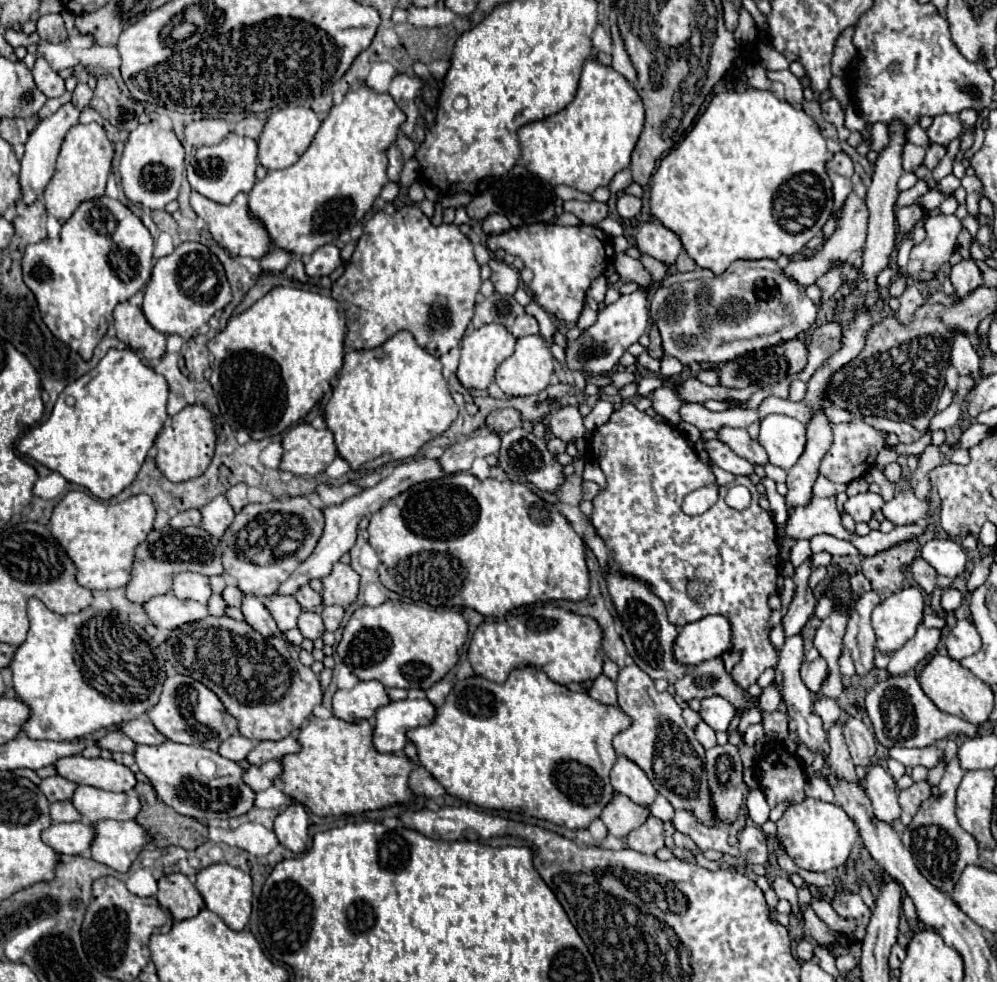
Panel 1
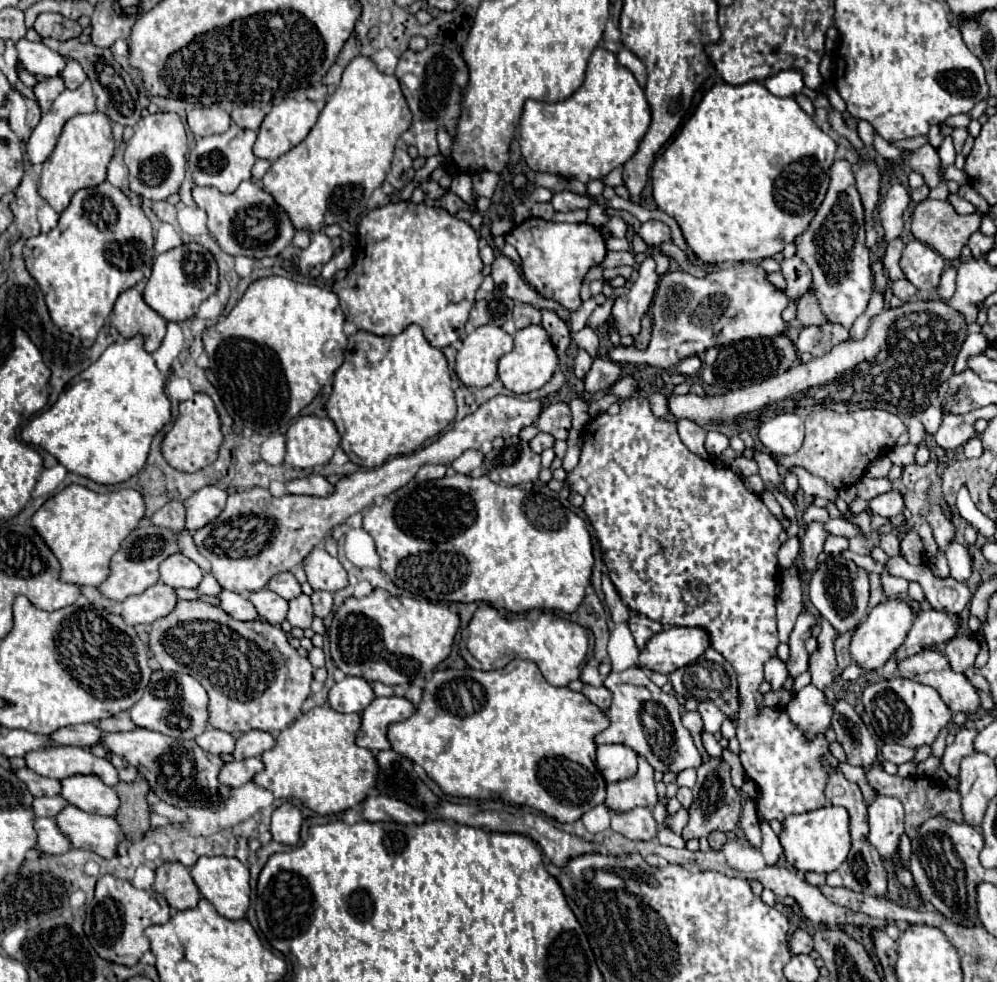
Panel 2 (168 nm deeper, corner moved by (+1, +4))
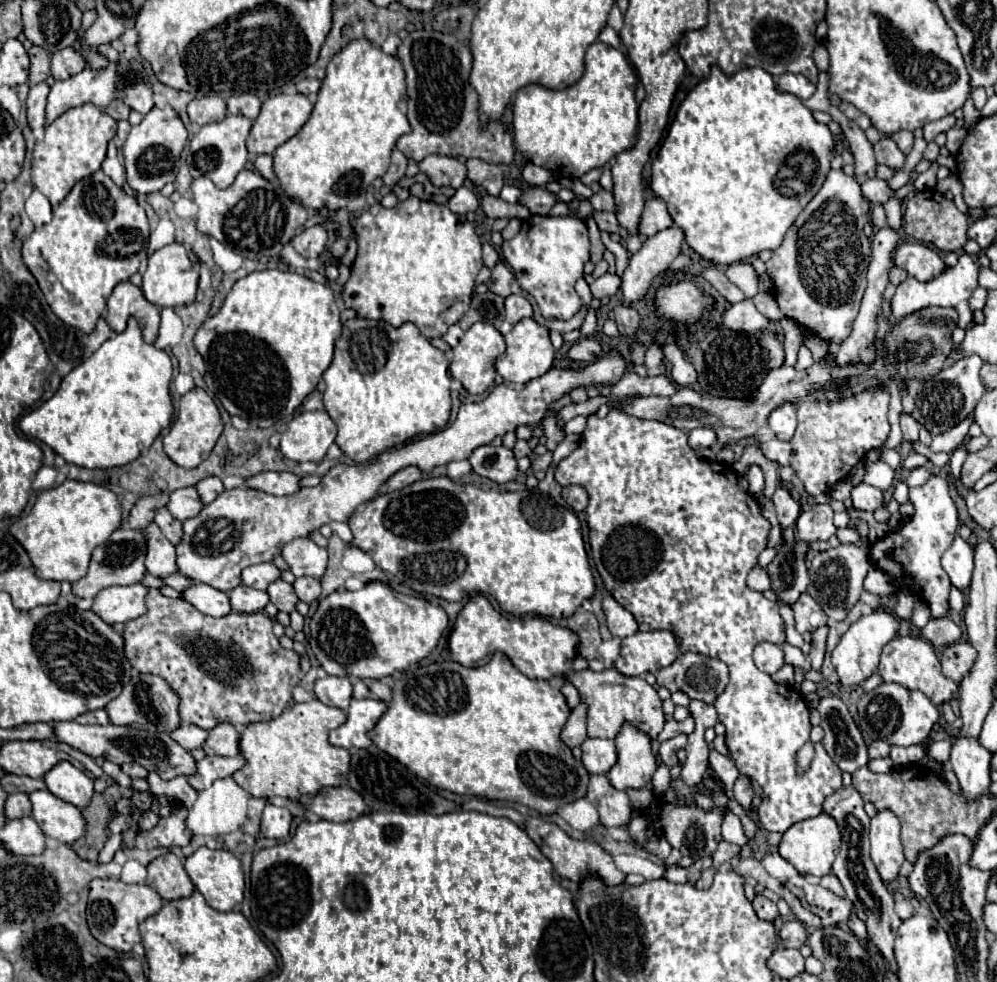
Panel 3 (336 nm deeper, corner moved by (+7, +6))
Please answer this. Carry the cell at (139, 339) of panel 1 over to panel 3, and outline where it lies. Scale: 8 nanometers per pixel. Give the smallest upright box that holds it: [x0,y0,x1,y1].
[107,281,159,343]

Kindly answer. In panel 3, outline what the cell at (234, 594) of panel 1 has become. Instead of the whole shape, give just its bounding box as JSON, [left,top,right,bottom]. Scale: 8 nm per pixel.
[163,573,193,591]

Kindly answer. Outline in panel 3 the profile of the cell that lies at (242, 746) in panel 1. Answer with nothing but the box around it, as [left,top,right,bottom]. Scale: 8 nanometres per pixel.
[169,723,207,749]

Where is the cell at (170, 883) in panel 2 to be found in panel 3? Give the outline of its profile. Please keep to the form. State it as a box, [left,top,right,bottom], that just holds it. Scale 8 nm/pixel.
[147,853,195,901]

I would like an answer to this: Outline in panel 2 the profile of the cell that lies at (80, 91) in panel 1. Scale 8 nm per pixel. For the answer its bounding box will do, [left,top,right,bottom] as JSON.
[61,59,87,89]

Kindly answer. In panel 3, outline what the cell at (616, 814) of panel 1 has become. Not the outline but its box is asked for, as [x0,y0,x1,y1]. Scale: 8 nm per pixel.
[607,723,657,791]

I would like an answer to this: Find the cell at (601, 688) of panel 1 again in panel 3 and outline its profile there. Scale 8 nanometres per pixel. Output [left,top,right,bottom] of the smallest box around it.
[561,703,587,749]

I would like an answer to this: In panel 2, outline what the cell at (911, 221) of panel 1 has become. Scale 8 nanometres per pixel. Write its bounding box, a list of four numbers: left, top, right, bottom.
[911,199,981,259]

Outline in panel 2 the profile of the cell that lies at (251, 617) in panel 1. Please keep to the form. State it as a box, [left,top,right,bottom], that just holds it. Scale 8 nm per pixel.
[219,591,259,621]

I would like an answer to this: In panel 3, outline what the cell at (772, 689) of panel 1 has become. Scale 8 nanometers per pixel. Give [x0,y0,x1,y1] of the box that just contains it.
[753,643,785,675]

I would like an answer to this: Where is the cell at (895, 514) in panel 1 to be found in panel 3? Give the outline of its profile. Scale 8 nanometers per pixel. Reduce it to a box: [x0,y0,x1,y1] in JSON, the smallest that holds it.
[851,483,885,513]

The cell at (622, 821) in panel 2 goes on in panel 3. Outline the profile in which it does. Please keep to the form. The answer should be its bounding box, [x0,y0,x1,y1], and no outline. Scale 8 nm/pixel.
[585,775,633,827]

